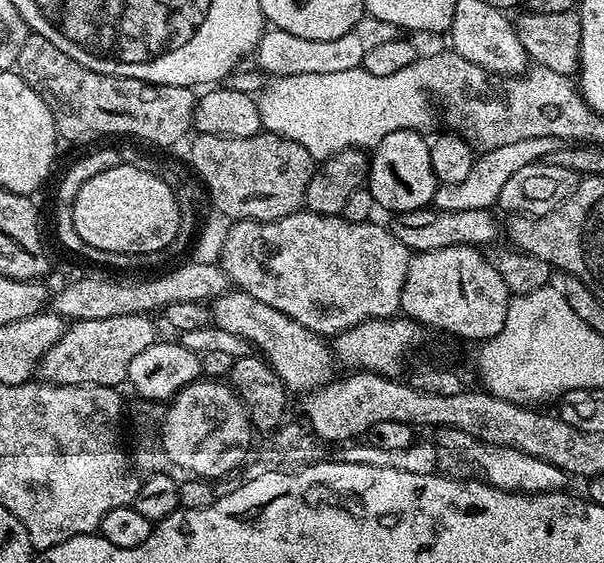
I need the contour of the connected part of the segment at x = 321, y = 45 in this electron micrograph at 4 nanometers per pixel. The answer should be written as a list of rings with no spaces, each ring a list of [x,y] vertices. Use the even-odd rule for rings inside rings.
[[[364,16],[345,32],[345,36],[337,36],[337,40],[305,40],[301,36],[293,36],[293,32],[264,29],[259,44],[253,51],[254,65],[268,76],[284,78],[309,72],[349,72],[358,70],[363,65],[365,52],[375,46],[385,44],[389,40],[401,37],[401,30],[384,20]]]

